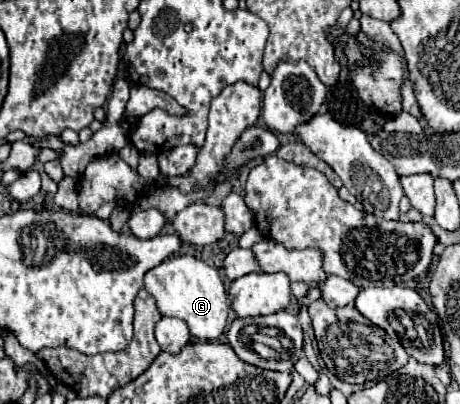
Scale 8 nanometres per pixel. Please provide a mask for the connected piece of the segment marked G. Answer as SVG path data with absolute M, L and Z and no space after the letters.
M192 255L168 257L144 275L144 289L156 299L160 315L182 319L188 325L192 337L202 341L214 341L222 335L228 321L230 305L216 267L210 267L208 263Z

